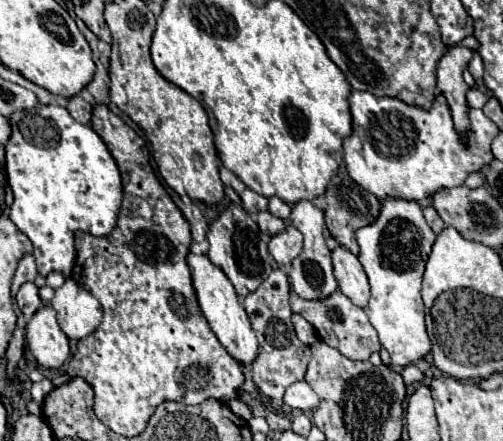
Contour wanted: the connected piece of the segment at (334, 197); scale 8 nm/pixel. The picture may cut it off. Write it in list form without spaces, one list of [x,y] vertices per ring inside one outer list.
[[[344,177],[338,185],[330,183],[328,189],[326,189],[326,201],[328,201],[328,207],[324,211],[326,215],[326,227],[330,231],[330,235],[346,249],[350,249],[354,255],[358,255],[358,243],[356,243],[356,237],[354,233],[360,229],[360,227],[366,227],[366,225],[372,225],[378,215],[380,215],[380,201],[368,193],[366,189],[362,189],[356,181],[352,181],[350,177]]]

